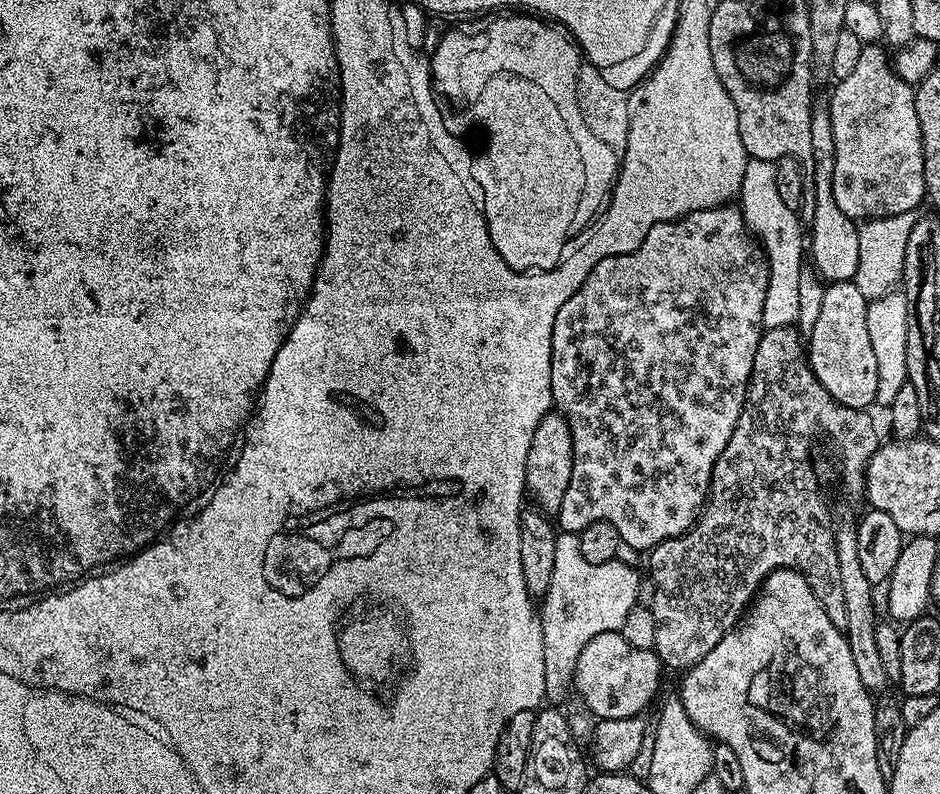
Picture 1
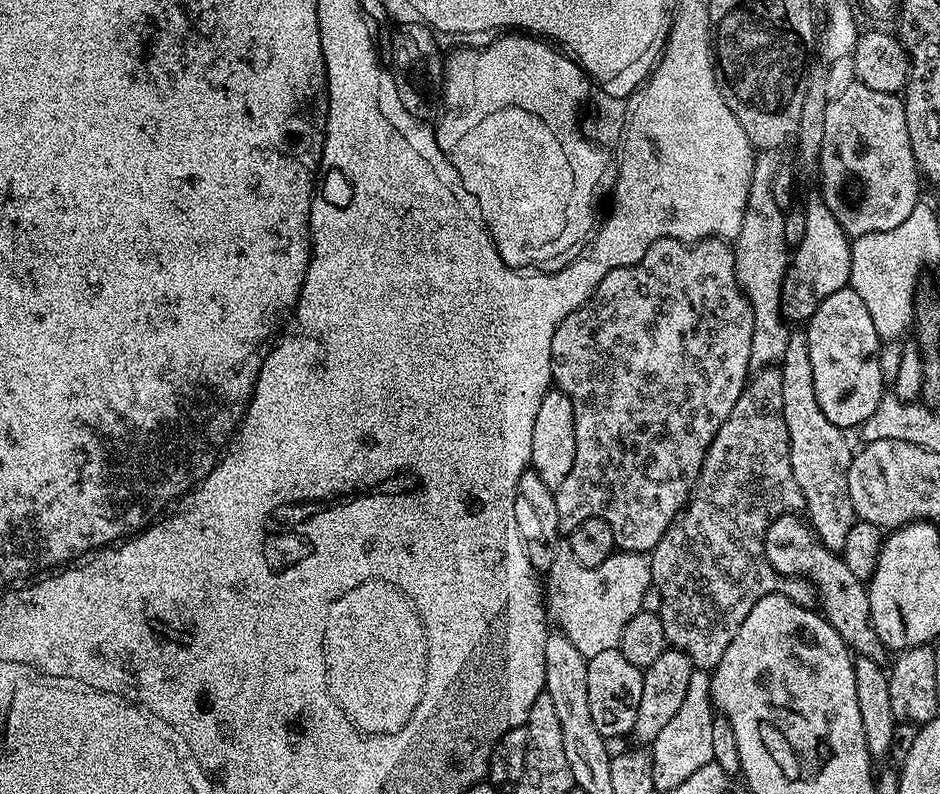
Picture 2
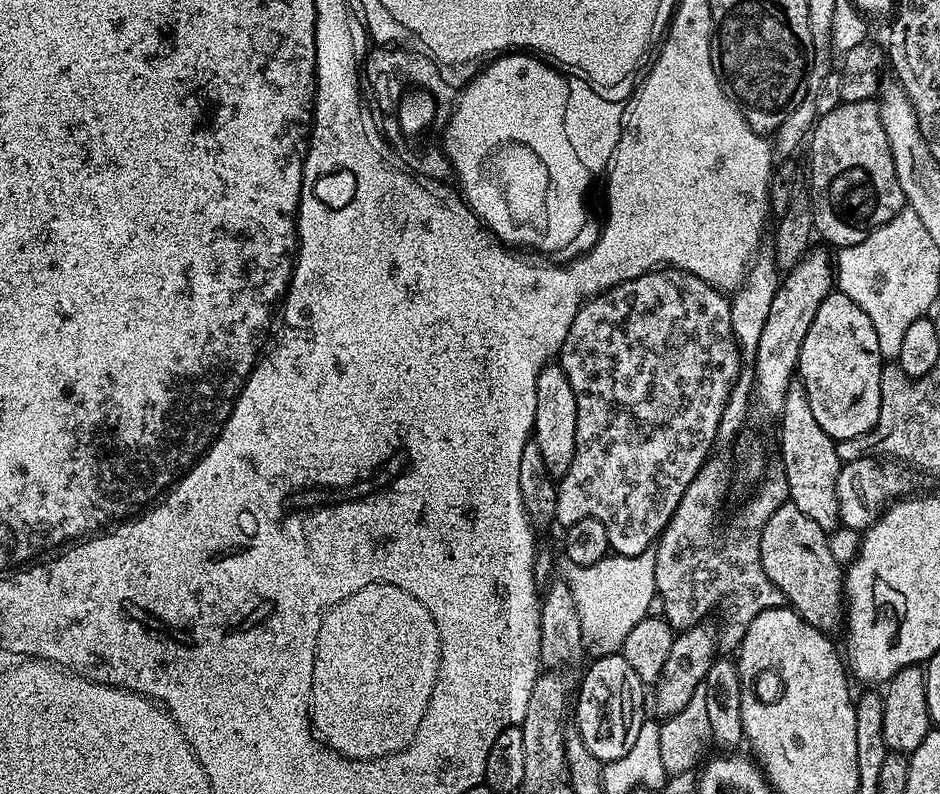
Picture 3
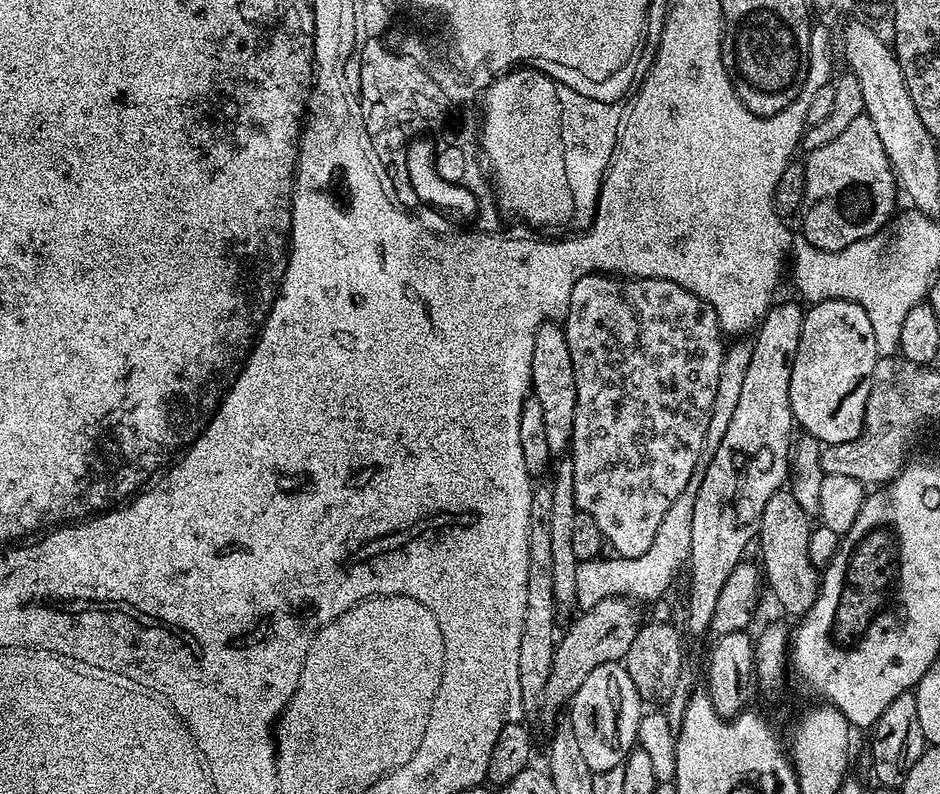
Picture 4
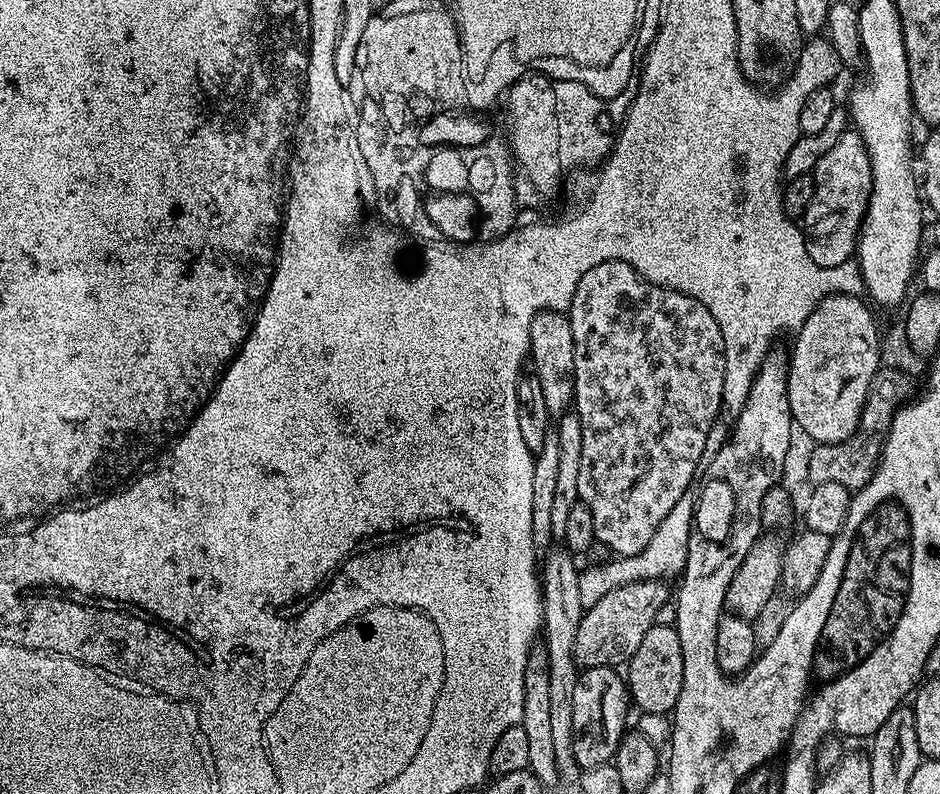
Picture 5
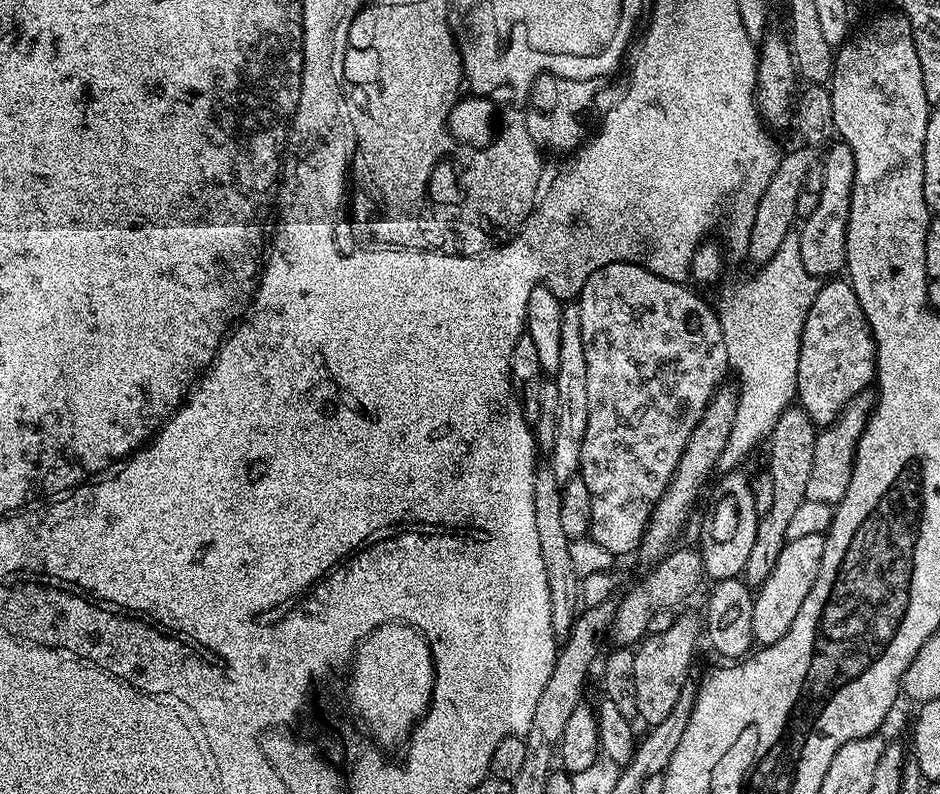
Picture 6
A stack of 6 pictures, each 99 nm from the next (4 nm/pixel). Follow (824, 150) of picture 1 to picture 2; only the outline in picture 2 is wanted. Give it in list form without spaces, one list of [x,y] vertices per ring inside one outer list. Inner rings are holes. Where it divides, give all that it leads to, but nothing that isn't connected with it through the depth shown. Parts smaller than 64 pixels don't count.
[[[819,194],[804,204],[804,233],[800,245],[795,245],[788,261],[788,273],[784,275],[781,309],[789,321],[806,322],[814,310],[830,294],[849,287],[850,266],[852,265],[852,245],[850,237],[838,226],[838,218],[830,214],[830,206]]]

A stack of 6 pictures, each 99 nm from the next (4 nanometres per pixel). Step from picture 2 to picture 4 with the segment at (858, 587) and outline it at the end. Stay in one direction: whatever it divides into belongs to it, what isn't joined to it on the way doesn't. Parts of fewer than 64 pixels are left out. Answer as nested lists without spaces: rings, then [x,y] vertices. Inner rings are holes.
[[[784,488],[773,491],[764,501],[763,516],[758,525],[760,565],[764,580],[783,610],[799,618],[807,615],[819,592],[819,571],[809,558],[810,516],[796,502],[792,492]]]

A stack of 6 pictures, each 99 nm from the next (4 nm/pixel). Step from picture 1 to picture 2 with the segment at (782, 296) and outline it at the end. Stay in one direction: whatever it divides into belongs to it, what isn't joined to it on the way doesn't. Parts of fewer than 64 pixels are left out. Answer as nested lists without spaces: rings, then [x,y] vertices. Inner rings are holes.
[[[776,150],[757,151],[754,178],[750,178],[750,198],[746,198],[746,214],[742,218],[742,230],[734,237],[736,280],[744,289],[744,294],[754,310],[754,338],[750,362],[756,370],[767,368],[781,359],[790,333],[780,306],[784,275],[788,273],[790,244],[788,248],[788,236],[784,233],[785,209],[780,208],[778,202],[774,202],[774,174],[778,174],[782,167],[780,155]]]

